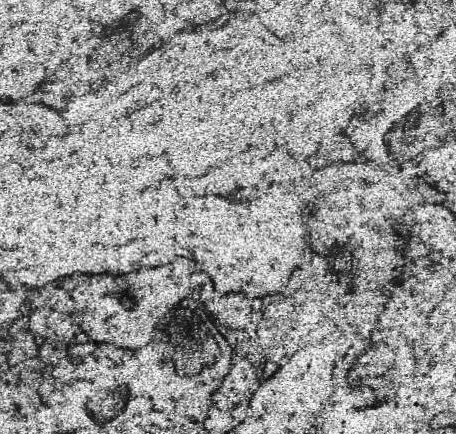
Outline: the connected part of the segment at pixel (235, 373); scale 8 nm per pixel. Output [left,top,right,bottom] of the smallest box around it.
[213,358,259,412]

